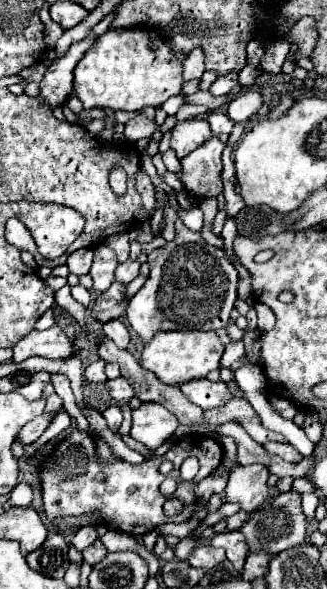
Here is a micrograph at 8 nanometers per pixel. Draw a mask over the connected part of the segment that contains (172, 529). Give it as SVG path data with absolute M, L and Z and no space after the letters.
M190 519L184 523L180 523L179 525L174 523L166 523L158 527L158 530L161 534L172 535L182 539L189 536L190 533L192 533L199 525L200 521Z

